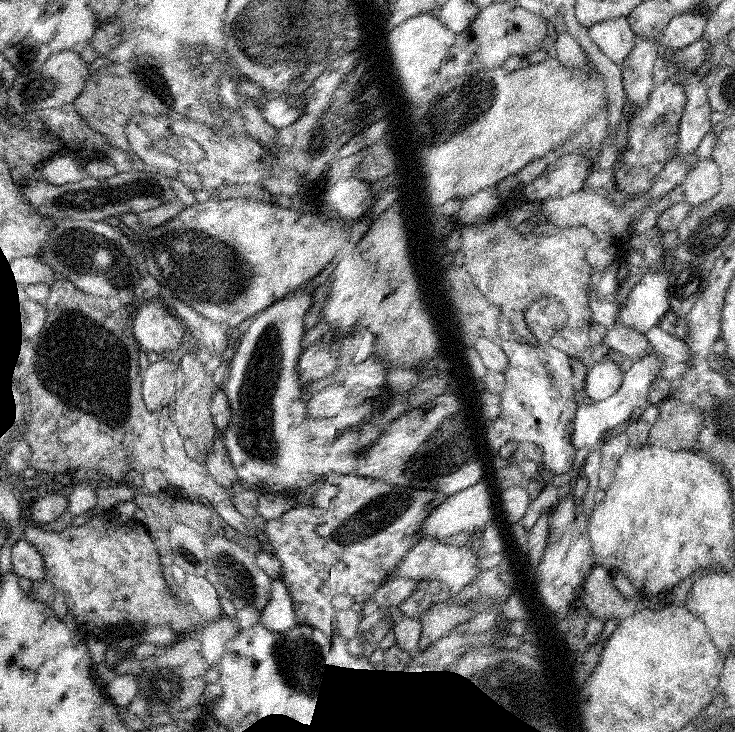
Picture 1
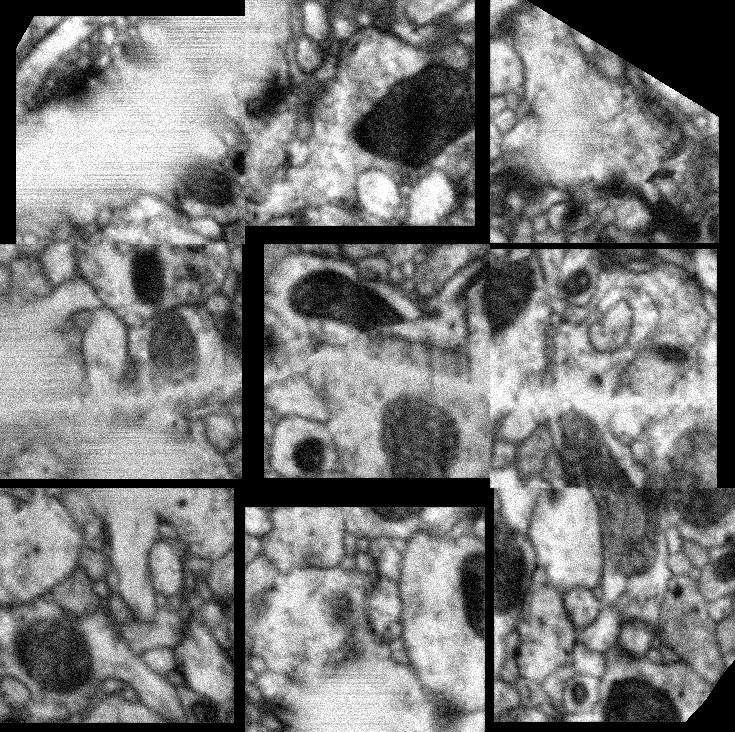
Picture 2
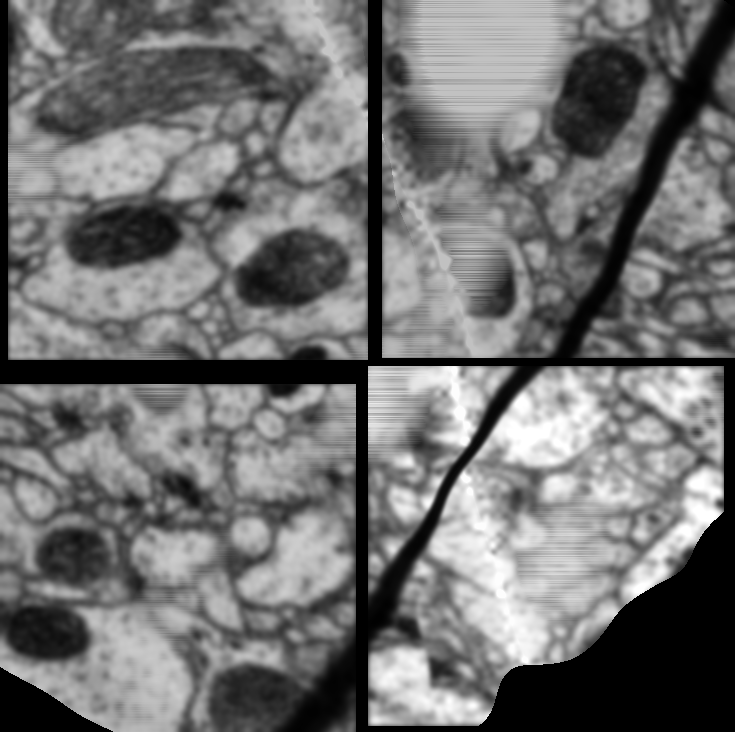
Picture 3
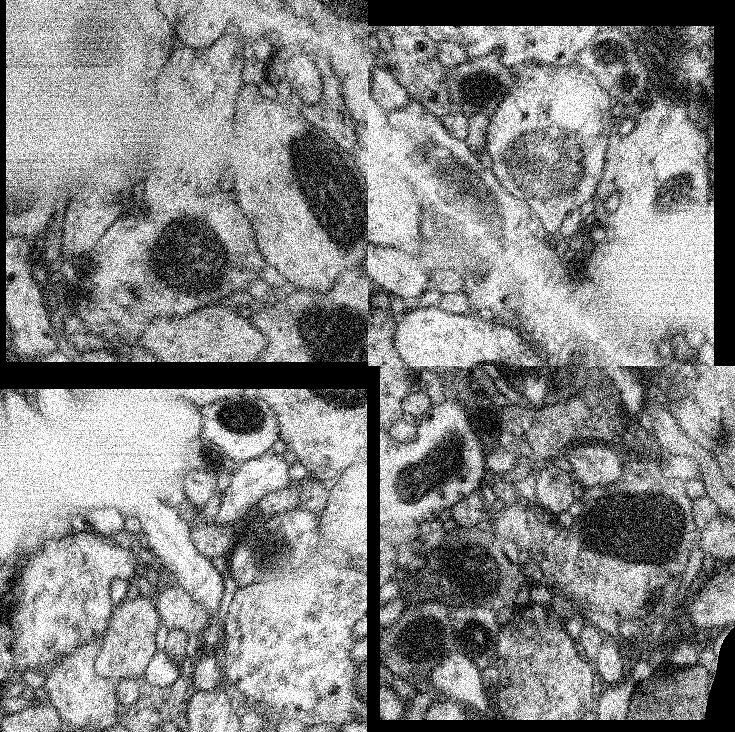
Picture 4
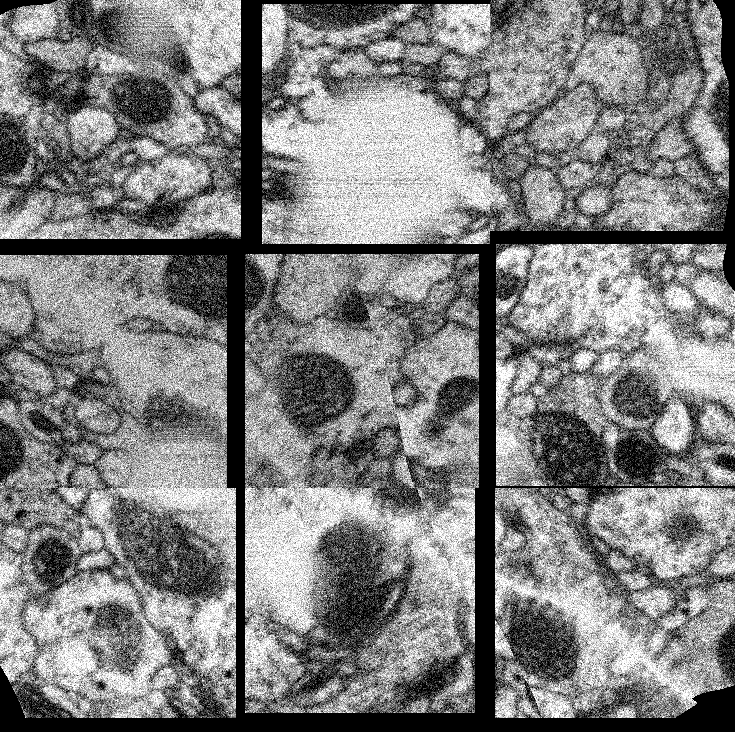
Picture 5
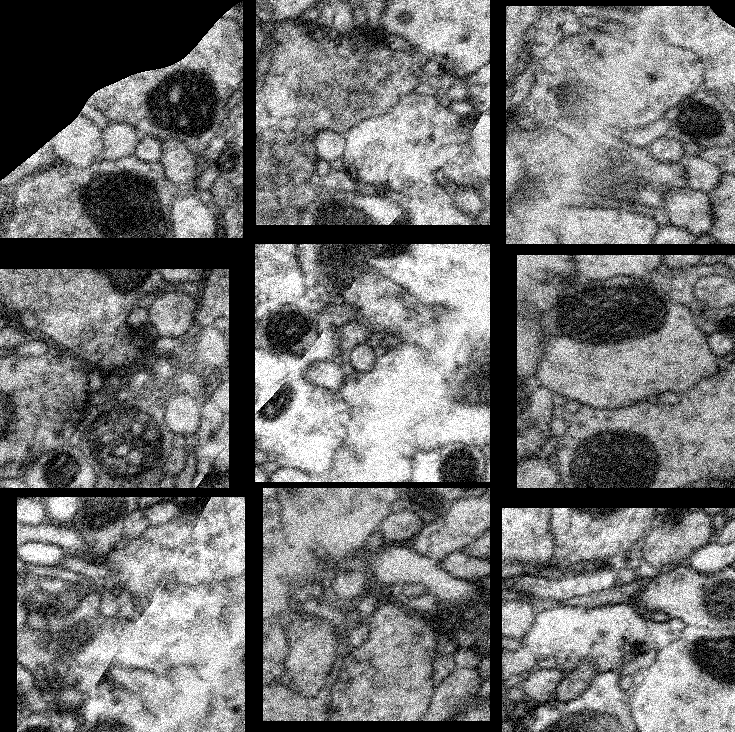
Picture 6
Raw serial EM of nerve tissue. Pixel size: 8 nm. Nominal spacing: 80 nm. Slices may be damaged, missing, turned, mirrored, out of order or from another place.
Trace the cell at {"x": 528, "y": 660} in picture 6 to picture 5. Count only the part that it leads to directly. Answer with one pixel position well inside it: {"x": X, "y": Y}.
{"x": 282, "y": 132}

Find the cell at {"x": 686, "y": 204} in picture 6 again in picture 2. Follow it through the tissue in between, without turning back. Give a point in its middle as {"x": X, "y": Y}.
{"x": 602, "y": 634}

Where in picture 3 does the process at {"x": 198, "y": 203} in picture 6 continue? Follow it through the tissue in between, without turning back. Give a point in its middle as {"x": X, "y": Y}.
{"x": 517, "y": 133}

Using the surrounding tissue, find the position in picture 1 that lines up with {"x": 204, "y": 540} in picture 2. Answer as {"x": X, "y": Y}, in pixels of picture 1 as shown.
{"x": 554, "y": 365}

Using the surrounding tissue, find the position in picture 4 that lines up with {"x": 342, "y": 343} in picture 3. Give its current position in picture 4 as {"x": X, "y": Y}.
{"x": 274, "y": 438}

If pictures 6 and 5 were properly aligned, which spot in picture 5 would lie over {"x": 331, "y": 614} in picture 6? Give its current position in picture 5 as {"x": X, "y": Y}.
{"x": 535, "y": 149}

